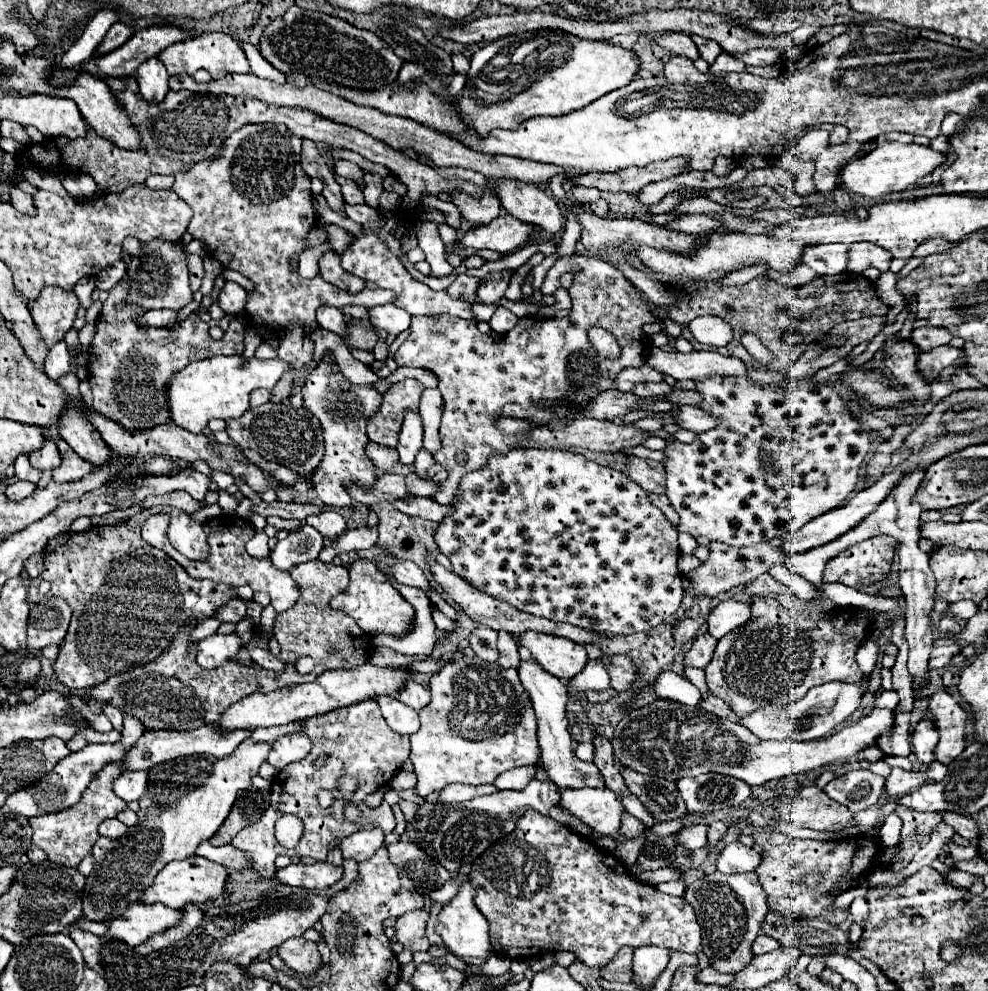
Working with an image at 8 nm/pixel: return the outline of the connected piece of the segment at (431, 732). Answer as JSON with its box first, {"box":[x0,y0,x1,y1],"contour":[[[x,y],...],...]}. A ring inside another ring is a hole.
{"box":[410,658,538,798],"contour":[[[464,658],[446,664],[430,678],[430,694],[430,704],[420,710],[422,726],[410,736],[410,760],[422,798],[452,782],[492,784],[506,770],[538,764],[536,718],[514,668],[504,670],[480,658]]]}

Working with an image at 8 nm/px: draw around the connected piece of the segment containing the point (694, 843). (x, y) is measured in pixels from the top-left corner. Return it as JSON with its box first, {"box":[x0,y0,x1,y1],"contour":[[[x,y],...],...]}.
{"box":[674,824,708,850],"contour":[[[694,824],[694,826],[682,828],[680,832],[676,832],[674,840],[676,840],[676,844],[682,844],[686,850],[698,850],[708,844],[706,830],[708,830],[706,824]]]}

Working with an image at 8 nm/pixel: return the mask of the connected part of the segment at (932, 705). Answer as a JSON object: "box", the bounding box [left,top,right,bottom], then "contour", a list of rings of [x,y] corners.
{"box":[928,690,968,764],"contour":[[[946,690],[934,692],[930,696],[928,708],[932,710],[934,722],[936,722],[938,732],[940,732],[940,742],[938,742],[936,750],[934,750],[936,760],[942,762],[942,764],[950,764],[966,748],[968,714],[956,702],[956,698]]]}

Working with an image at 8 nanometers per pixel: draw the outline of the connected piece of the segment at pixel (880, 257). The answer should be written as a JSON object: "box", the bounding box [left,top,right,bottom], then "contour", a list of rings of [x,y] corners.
{"box":[848,242,892,272],"contour":[[[856,242],[850,244],[850,262],[848,262],[848,270],[850,272],[864,272],[866,268],[874,266],[880,272],[886,272],[890,266],[892,254],[876,244],[870,242]]]}

